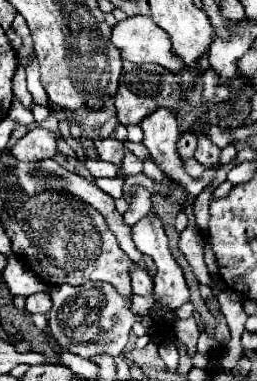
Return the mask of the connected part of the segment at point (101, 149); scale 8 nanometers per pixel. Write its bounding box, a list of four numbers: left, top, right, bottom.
[95,138,125,166]

